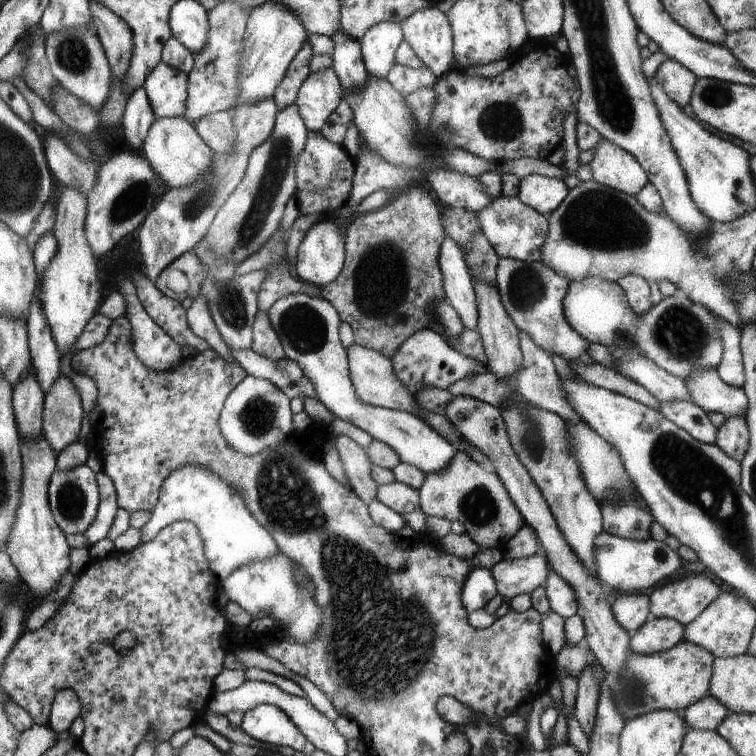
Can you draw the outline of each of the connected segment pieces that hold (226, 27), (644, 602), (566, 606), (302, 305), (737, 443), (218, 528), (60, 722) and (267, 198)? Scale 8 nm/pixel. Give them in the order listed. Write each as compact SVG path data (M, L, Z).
M219 4L209 14L209 40L207 48L203 48L193 62L191 72L187 74L187 100L183 120L189 124L197 124L201 118L225 112L235 104L237 96L237 68L243 50L243 36L247 26L247 12L239 4Z
M645 594L615 596L611 612L613 612L615 622L621 628L625 628L629 634L633 634L647 622L647 618L651 618L649 596L645 596Z
M549 570L545 590L547 590L547 600L551 606L551 612L557 612L563 618L577 614L577 610L579 610L577 594L573 592L573 588L567 580L563 580L559 574Z
M285 294L271 304L267 316L273 332L279 338L279 344L283 346L285 358L293 360L301 368L303 376L315 388L315 400L319 400L331 412L333 420L343 420L355 428L361 428L373 440L379 440L393 448L393 452L399 454L401 464L415 466L425 472L425 476L439 474L451 466L451 460L457 456L455 446L431 430L421 418L407 412L375 408L359 400L349 376L347 350L339 340L341 320L327 300L311 298L305 294Z
M741 416L725 418L725 422L721 424L721 428L717 428L715 444L727 456L731 456L733 460L741 460L745 456L747 442L749 442L749 430L747 430L745 418L741 418Z
M203 466L177 468L175 472L169 474L167 480L163 480L161 496L155 504L155 510L151 512L149 522L141 528L139 546L153 542L153 538L163 528L167 528L169 524L177 524L177 522L191 522L199 528L199 534L205 542L205 554L219 582L223 582L229 574L233 574L241 566L265 562L279 554L277 546L273 544L273 536L267 534L265 528L253 520L241 496L233 492L217 474L213 474L211 470Z
M61 690L55 694L55 700L51 704L51 716L49 716L49 728L59 736L61 732L69 732L69 726L73 720L81 716L81 704L77 696L71 690Z
M291 104L277 112L273 132L265 144L249 154L249 164L243 180L229 194L225 204L215 214L205 232L209 254L221 266L239 266L249 256L257 254L277 232L287 200L295 194L295 160L307 142L307 128L299 116L297 104Z

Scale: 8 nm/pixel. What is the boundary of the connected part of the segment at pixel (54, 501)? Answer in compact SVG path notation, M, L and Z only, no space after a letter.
M79 464L69 470L55 470L49 482L49 506L59 528L65 534L75 534L75 532L83 534L87 526L93 522L99 508L99 488L95 474L85 464Z

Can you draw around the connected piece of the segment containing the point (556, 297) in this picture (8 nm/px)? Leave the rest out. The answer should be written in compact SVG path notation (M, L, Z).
M501 258L497 264L497 292L505 312L511 316L515 326L521 332L527 332L531 340L543 348L543 352L551 356L559 356L563 360L589 364L593 362L587 356L587 340L577 336L577 332L567 324L563 316L563 300L567 294L569 282L563 276L557 276L541 262L523 264L519 260Z

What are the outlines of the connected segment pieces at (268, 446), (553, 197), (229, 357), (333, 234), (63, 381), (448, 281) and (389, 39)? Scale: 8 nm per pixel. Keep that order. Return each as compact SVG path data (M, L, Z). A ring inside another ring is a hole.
M245 376L245 380L237 384L237 388L227 396L221 408L219 430L225 438L225 444L245 458L253 458L261 452L271 452L275 446L293 438L291 400L267 380Z
M529 174L527 178L521 180L517 198L547 218L555 208L559 208L563 204L567 194L569 194L569 190L565 188L561 178Z
M197 296L189 310L187 310L187 324L191 328L191 332L199 338L203 338L207 344L209 344L209 350L217 352L225 362L229 364L235 364L235 356L233 352L227 348L227 344L223 342L217 326L215 326L215 320L211 316L211 310L209 310L209 300L207 296Z
M327 218L313 224L297 246L297 256L293 258L295 278L315 288L325 288L327 284L331 284L343 268L343 238L345 236L341 236L337 226L331 224Z
M59 372L57 380L53 380L53 386L45 392L43 426L41 426L45 438L51 442L57 454L79 438L81 420L83 408L79 390L73 386L71 378Z
M451 236L443 238L437 262L443 278L445 304L459 314L465 328L475 330L479 322L479 312L473 278L463 260L463 248Z
M379 22L365 30L359 38L361 58L369 76L385 78L395 64L395 50L403 42L401 24Z

